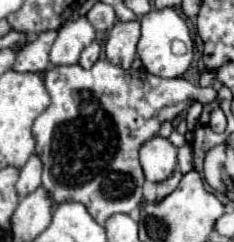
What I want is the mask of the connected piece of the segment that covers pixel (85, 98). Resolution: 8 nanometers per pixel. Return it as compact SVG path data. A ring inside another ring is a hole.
M100 59L90 69L82 69L80 65L50 67L44 73L44 85L52 103L32 127L36 155L42 159L44 167L42 187L54 207L64 201L78 201L100 225L114 213L130 213L142 201L144 173L138 161L138 147L158 133L162 121L174 119L192 101L212 103L216 99L216 91L212 87L196 87L186 79L160 79L146 71L122 71L106 59Z

